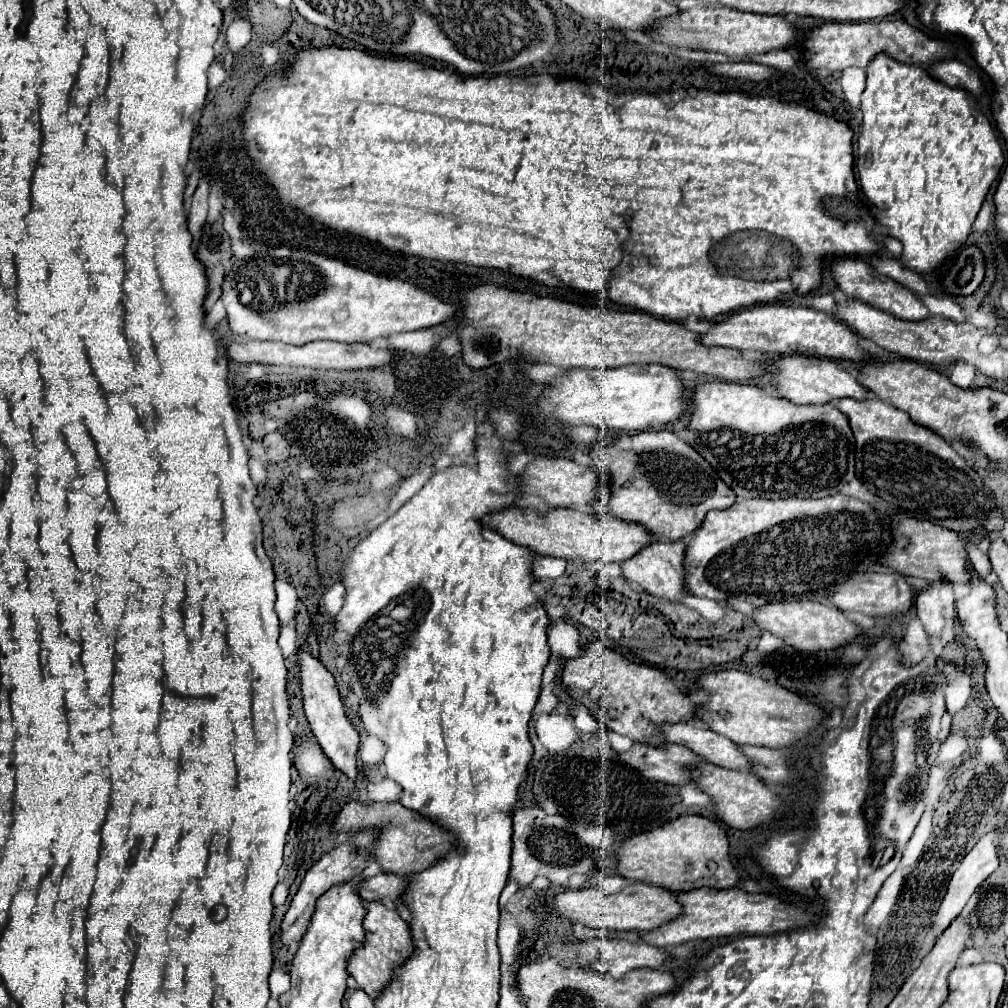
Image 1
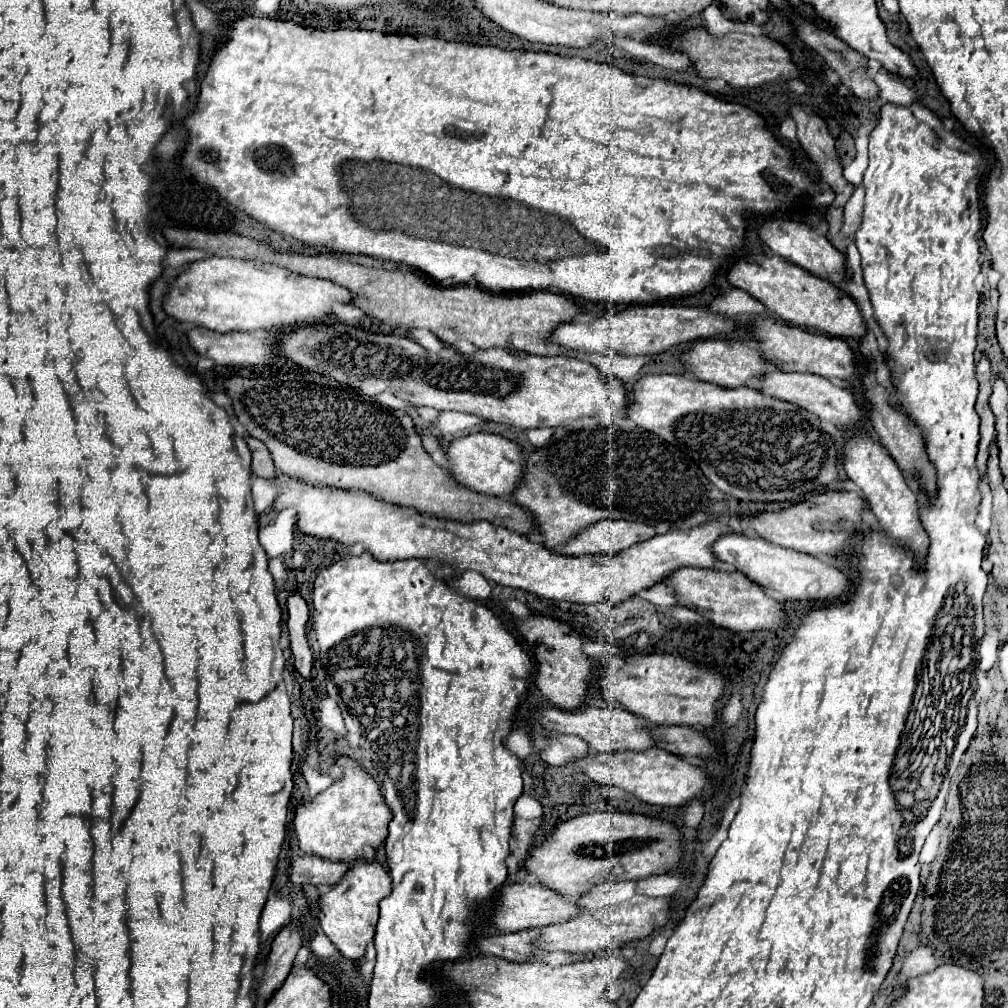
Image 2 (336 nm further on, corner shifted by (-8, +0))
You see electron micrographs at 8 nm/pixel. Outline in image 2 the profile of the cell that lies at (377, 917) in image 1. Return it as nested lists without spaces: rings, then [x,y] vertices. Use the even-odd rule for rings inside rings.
[[[362,860],[356,862],[358,864],[354,864],[352,870],[348,870],[330,892],[322,894],[322,912],[318,914],[324,934],[348,960],[360,960],[366,954],[366,946],[372,942],[378,922],[378,902],[388,896],[388,892],[392,892],[390,876],[382,864]]]

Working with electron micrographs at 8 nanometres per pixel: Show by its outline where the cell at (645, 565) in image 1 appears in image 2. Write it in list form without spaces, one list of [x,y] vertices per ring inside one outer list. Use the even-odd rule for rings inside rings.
[[[600,520],[592,528],[580,532],[572,542],[562,548],[562,554],[588,556],[588,554],[616,554],[632,544],[650,540],[656,530],[648,524],[624,522],[624,520]]]

